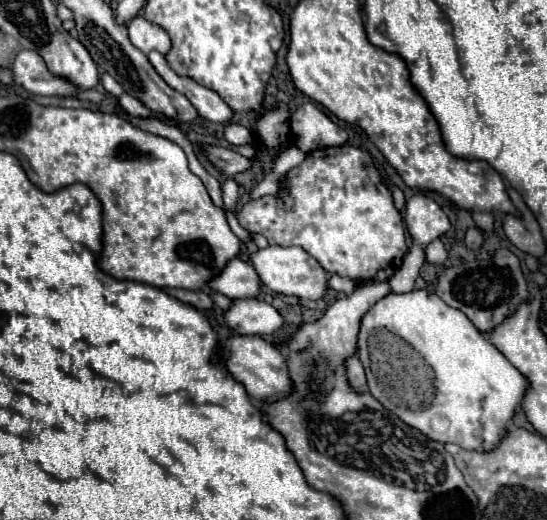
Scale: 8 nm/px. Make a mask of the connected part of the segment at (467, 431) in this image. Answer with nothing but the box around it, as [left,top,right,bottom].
[358,289,528,453]

